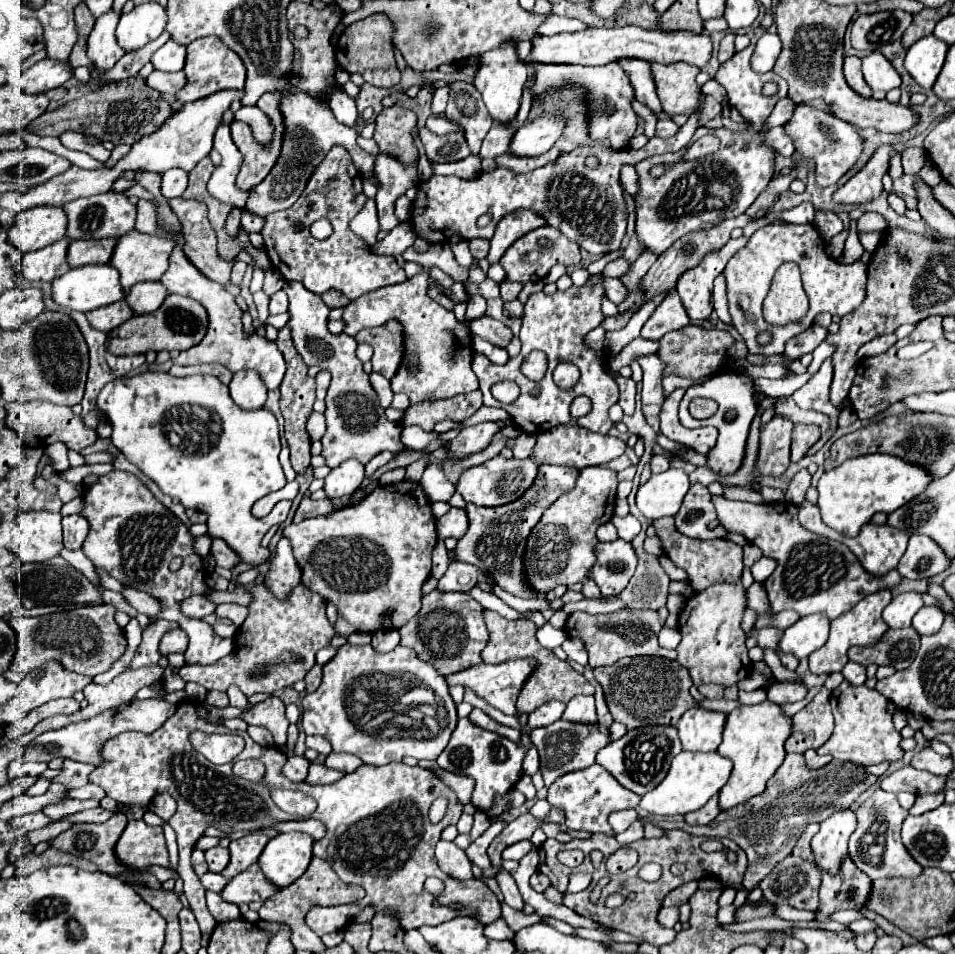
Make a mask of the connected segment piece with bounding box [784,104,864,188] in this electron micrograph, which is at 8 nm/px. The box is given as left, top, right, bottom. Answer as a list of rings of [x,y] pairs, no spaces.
[[[806,104],[796,106],[792,118],[784,124],[786,134],[792,138],[796,152],[800,154],[802,162],[814,160],[814,174],[816,174],[816,184],[820,188],[828,188],[836,184],[860,158],[864,150],[864,140],[860,138],[858,130],[852,124],[846,124],[844,120],[836,118],[830,112],[810,108]]]

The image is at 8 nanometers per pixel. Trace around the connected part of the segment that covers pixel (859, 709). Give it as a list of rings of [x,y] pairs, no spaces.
[[[846,680],[832,692],[832,712],[836,718],[836,728],[830,740],[820,746],[818,754],[830,754],[832,758],[854,762],[860,766],[880,764],[880,762],[898,762],[904,756],[900,746],[902,736],[890,722],[890,714],[886,712],[886,698],[878,690],[870,690],[866,686],[850,686]]]

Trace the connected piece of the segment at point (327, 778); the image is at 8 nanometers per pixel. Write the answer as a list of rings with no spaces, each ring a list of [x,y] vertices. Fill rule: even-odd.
[[[312,762],[310,768],[308,768],[308,776],[306,776],[304,782],[308,782],[308,784],[332,784],[332,782],[340,780],[342,776],[344,776],[344,774],[338,774],[338,772],[334,772],[334,770],[328,770],[328,768],[322,766],[322,764]]]

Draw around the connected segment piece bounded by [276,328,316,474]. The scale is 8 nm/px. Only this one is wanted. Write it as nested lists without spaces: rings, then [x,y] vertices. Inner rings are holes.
[[[282,328],[278,332],[276,344],[286,360],[286,376],[280,384],[280,410],[286,422],[286,440],[290,446],[290,460],[292,460],[292,468],[296,470],[296,474],[304,474],[306,468],[310,466],[310,436],[306,430],[306,422],[308,422],[308,416],[312,414],[312,404],[316,400],[316,394],[314,394],[316,384],[314,384],[314,378],[308,376],[308,366],[302,362],[302,356],[294,350],[288,328]]]

